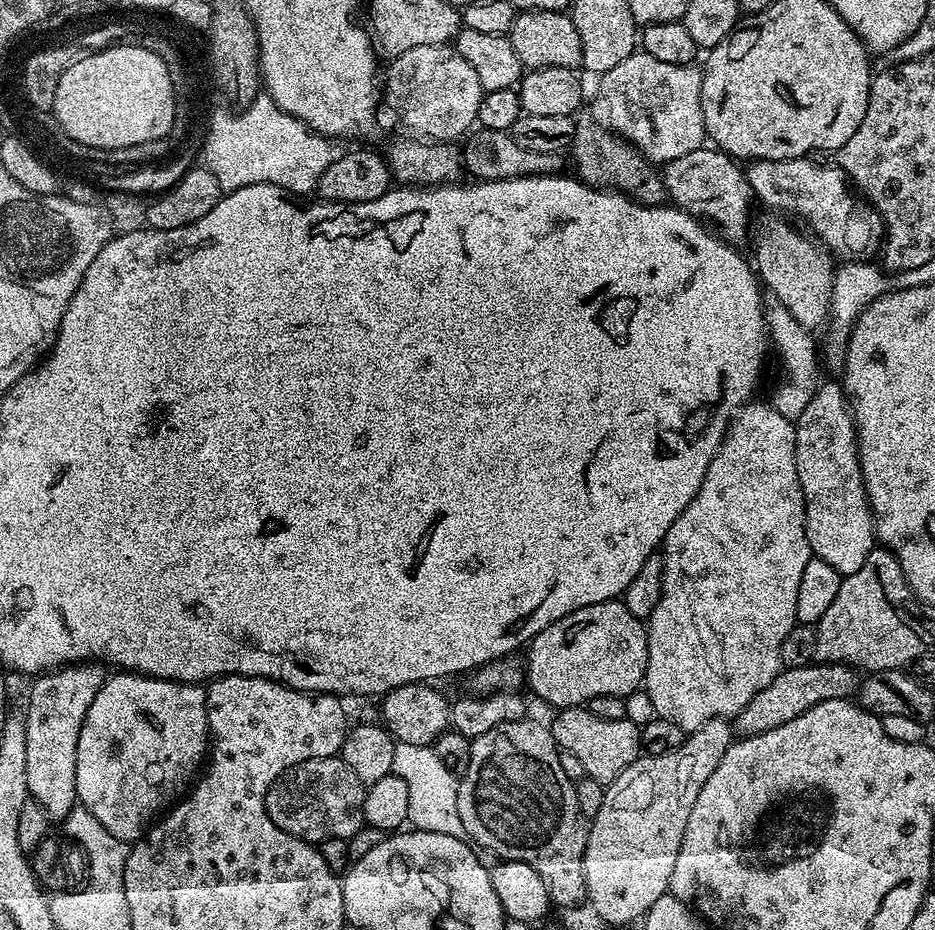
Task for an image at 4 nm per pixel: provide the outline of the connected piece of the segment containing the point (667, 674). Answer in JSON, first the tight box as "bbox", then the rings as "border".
{"bbox":[642,402,814,734],"border":[[[749,402],[732,417],[728,426],[728,432],[720,443],[716,457],[710,462],[706,470],[706,478],[702,478],[702,486],[698,494],[678,514],[674,520],[674,526],[664,536],[662,555],[664,558],[664,569],[662,570],[662,594],[658,598],[658,606],[654,606],[651,616],[646,621],[648,629],[648,665],[642,685],[643,691],[648,693],[650,702],[654,702],[654,710],[659,719],[666,722],[674,722],[685,734],[697,732],[704,728],[706,722],[711,720],[722,720],[734,718],[774,678],[780,671],[780,651],[786,634],[798,622],[796,618],[796,607],[798,606],[798,585],[802,579],[802,573],[806,571],[806,562],[814,559],[812,547],[806,538],[806,518],[804,517],[804,495],[802,486],[798,482],[798,466],[794,462],[794,446],[796,445],[796,425],[793,421],[786,419],[771,403],[756,404]]]}

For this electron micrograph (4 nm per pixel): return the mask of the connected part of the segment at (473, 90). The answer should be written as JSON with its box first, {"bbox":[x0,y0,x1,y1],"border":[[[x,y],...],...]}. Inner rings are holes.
{"bbox":[382,46,485,142],"border":[[[414,46],[406,54],[391,57],[387,64],[388,69],[382,72],[383,99],[385,96],[400,111],[417,137],[428,142],[456,142],[477,123],[478,106],[485,91],[478,82],[478,74],[474,74],[455,47]]]}

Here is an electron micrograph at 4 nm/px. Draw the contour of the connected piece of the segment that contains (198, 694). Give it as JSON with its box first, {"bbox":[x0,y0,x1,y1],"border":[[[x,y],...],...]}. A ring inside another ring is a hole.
{"bbox":[76,670,210,842],"border":[[[123,670],[109,675],[104,685],[98,690],[94,702],[90,702],[90,710],[86,710],[86,718],[78,734],[78,754],[76,755],[76,799],[86,811],[94,816],[115,838],[125,842],[135,842],[143,837],[146,829],[153,823],[156,811],[183,786],[188,775],[201,767],[206,753],[210,748],[210,733],[208,731],[208,694],[200,684],[181,684],[179,680],[159,680],[153,676],[141,676],[135,672]]]}

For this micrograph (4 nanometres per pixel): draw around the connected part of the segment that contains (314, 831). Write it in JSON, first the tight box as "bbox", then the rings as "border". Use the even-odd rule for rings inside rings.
{"bbox":[264,755,365,846],"border":[[[339,755],[304,760],[278,777],[264,799],[266,814],[290,835],[319,846],[326,839],[349,840],[364,822],[365,785]]]}

